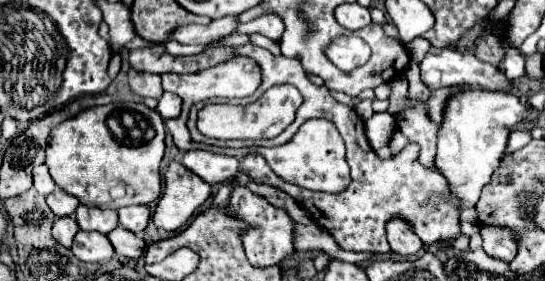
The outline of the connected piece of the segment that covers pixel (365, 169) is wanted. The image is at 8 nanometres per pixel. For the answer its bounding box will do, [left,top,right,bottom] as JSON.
[129,45,461,251]

